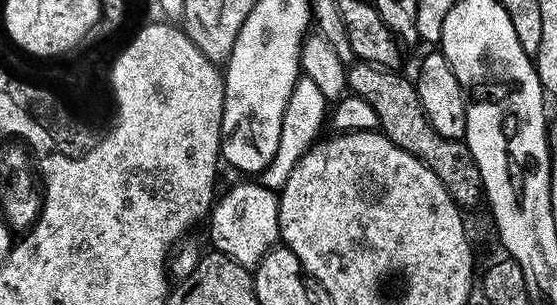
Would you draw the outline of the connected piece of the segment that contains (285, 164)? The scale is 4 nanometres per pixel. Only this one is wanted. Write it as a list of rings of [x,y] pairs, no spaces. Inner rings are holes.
[[[305,76],[299,77],[285,108],[284,120],[281,121],[280,144],[277,145],[276,156],[272,158],[271,164],[261,171],[258,180],[238,180],[242,182],[236,183],[223,198],[221,195],[208,215],[210,238],[214,241],[213,249],[217,253],[226,254],[242,266],[253,268],[267,250],[279,245],[280,208],[278,194],[275,192],[287,183],[292,168],[319,137],[318,130],[322,124],[325,125],[327,112],[328,103],[320,88]]]

